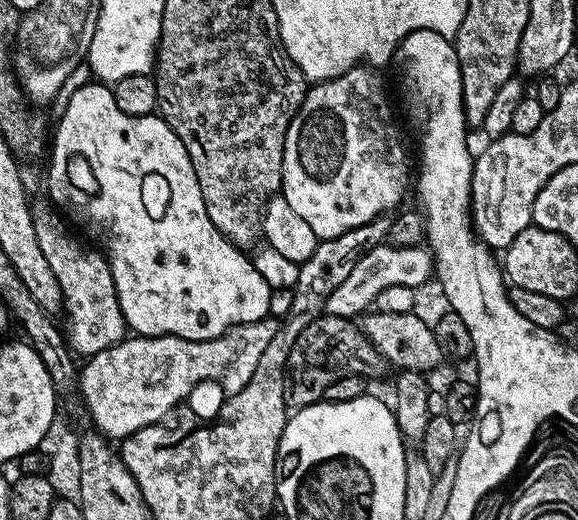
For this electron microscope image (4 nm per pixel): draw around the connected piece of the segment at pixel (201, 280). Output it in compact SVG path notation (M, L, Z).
M94 84L81 86L67 101L67 110L64 111L63 118L60 119L59 126L55 129L55 142L51 145L51 166L47 169L47 189L51 192L50 200L56 206L62 207L67 197L71 197L73 204L81 204L83 201L83 164L87 164L87 177L91 180L92 187L95 188L95 194L84 203L83 213L89 220L96 221L101 228L107 229L108 235L111 236L107 241L105 256L107 262L111 264L113 283L117 287L117 299L123 317L127 321L128 330L140 337L180 337L186 341L208 341L221 336L235 325L253 323L268 316L272 312L273 290L269 287L269 283L265 283L265 279L261 279L261 271L257 271L254 260L250 256L246 257L243 254L246 252L240 246L232 245L221 231L217 231L217 227L213 227L213 219L209 219L209 211L205 207L205 199L201 195L201 187L193 171L193 163L181 139L177 139L175 132L158 115L149 117L125 115L125 111L117 107L114 92L106 84Z

